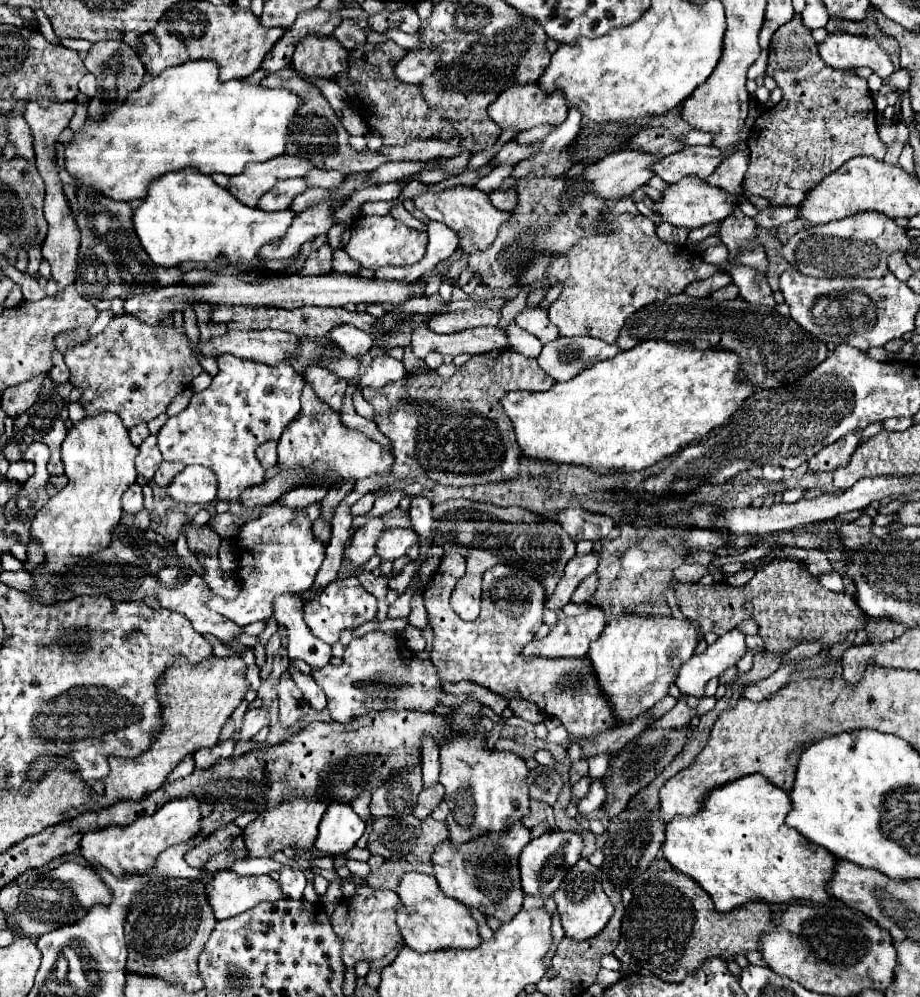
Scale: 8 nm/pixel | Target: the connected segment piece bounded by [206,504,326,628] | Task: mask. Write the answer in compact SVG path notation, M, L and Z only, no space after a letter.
M272 504L268 506L266 512L262 512L258 518L248 520L244 526L240 526L238 530L238 538L234 540L234 554L236 554L236 562L238 562L238 576L240 576L240 594L234 600L224 600L216 594L212 594L208 598L206 604L210 604L210 610L220 612L222 616L230 618L232 622L236 622L240 628L258 622L258 620L266 620L274 614L272 610L272 600L280 594L292 592L292 594L300 594L304 590L308 590L314 584L314 576L324 560L324 552L326 546L322 540L318 540L312 534L312 522L306 518L306 512L300 508L286 508L286 506L278 506Z

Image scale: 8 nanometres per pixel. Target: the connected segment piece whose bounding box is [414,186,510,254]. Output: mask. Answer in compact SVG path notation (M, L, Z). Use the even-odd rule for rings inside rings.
M454 186L444 192L428 192L414 200L414 206L426 214L428 220L438 220L450 226L460 238L460 250L466 254L474 254L486 250L498 236L498 230L504 222L510 220L510 214L492 206L486 192L468 186Z

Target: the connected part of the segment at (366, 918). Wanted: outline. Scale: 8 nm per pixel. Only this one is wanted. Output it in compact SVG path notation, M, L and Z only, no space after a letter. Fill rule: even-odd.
M368 884L356 886L358 894L350 900L342 900L334 914L330 916L330 922L336 930L336 934L342 938L342 960L348 968L354 968L356 962L366 960L374 962L384 958L396 944L402 942L400 930L396 926L396 914L402 908L402 902L396 892L390 890L374 890Z

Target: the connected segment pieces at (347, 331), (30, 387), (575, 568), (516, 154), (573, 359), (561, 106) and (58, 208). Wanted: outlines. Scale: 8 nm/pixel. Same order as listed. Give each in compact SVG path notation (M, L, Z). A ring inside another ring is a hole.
M336 326L330 330L330 336L338 342L338 346L344 350L344 354L352 358L362 358L372 348L372 338L366 332L360 332L354 326Z
M42 374L38 378L32 378L30 382L24 382L24 384L18 384L18 386L12 386L10 390L4 392L2 396L2 408L6 410L6 414L10 418L18 418L22 416L40 396L42 392Z
M586 554L586 556L574 556L564 570L562 580L558 582L556 590L550 594L550 600L546 600L546 608L558 610L560 606L566 606L570 602L572 592L578 588L582 578L596 572L598 566L598 554Z
M506 142L506 144L502 146L502 150L492 158L490 166L492 166L492 168L502 166L502 164L514 166L514 164L518 164L520 160L530 158L530 156L534 156L534 150L530 150L530 146L518 146L518 142Z
M560 336L554 342L544 344L538 356L538 364L556 382L564 382L590 368L592 364L614 358L620 352L622 350L616 344L608 346L608 342L602 342L600 338Z
M536 84L512 86L512 90L502 92L498 96L498 100L488 106L488 118L492 122L496 122L502 130L516 130L516 132L524 132L524 130L530 130L530 128L540 126L540 124L558 126L566 120L566 114L568 114L566 98L562 98L562 94L558 94L558 92L546 94Z
M46 188L46 200L44 200L44 216L48 220L48 236L42 246L42 258L50 262L52 266L52 278L58 284L58 290L62 292L66 286L74 284L76 270L78 270L78 250L80 250L80 230L76 228L76 222L70 214L70 208L66 204L66 196L58 188Z

